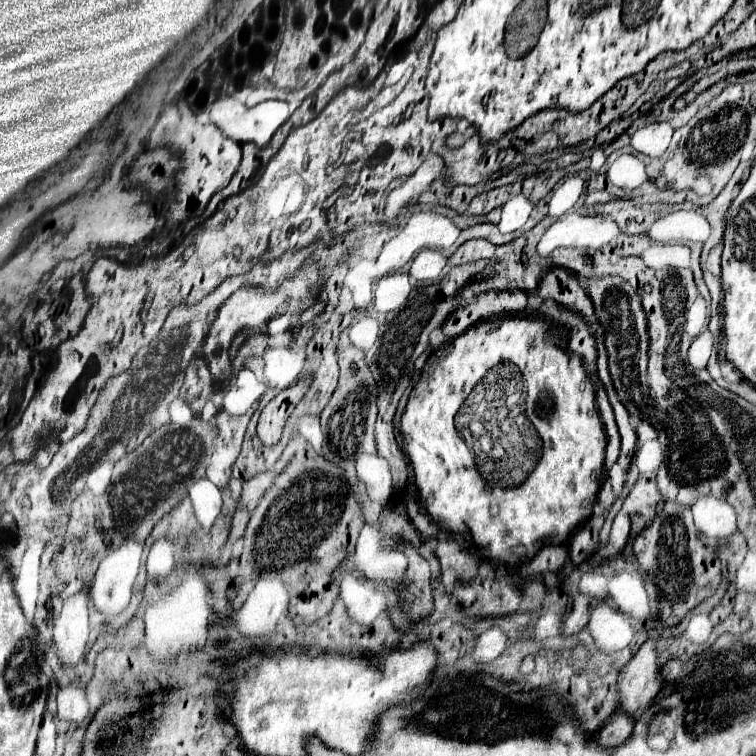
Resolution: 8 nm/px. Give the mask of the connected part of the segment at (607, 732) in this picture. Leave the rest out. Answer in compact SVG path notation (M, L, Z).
M619 711L603 725L603 729L599 731L597 741L601 745L607 745L607 747L617 747L617 745L621 745L629 739L629 735L633 733L633 727L635 727L633 717Z

